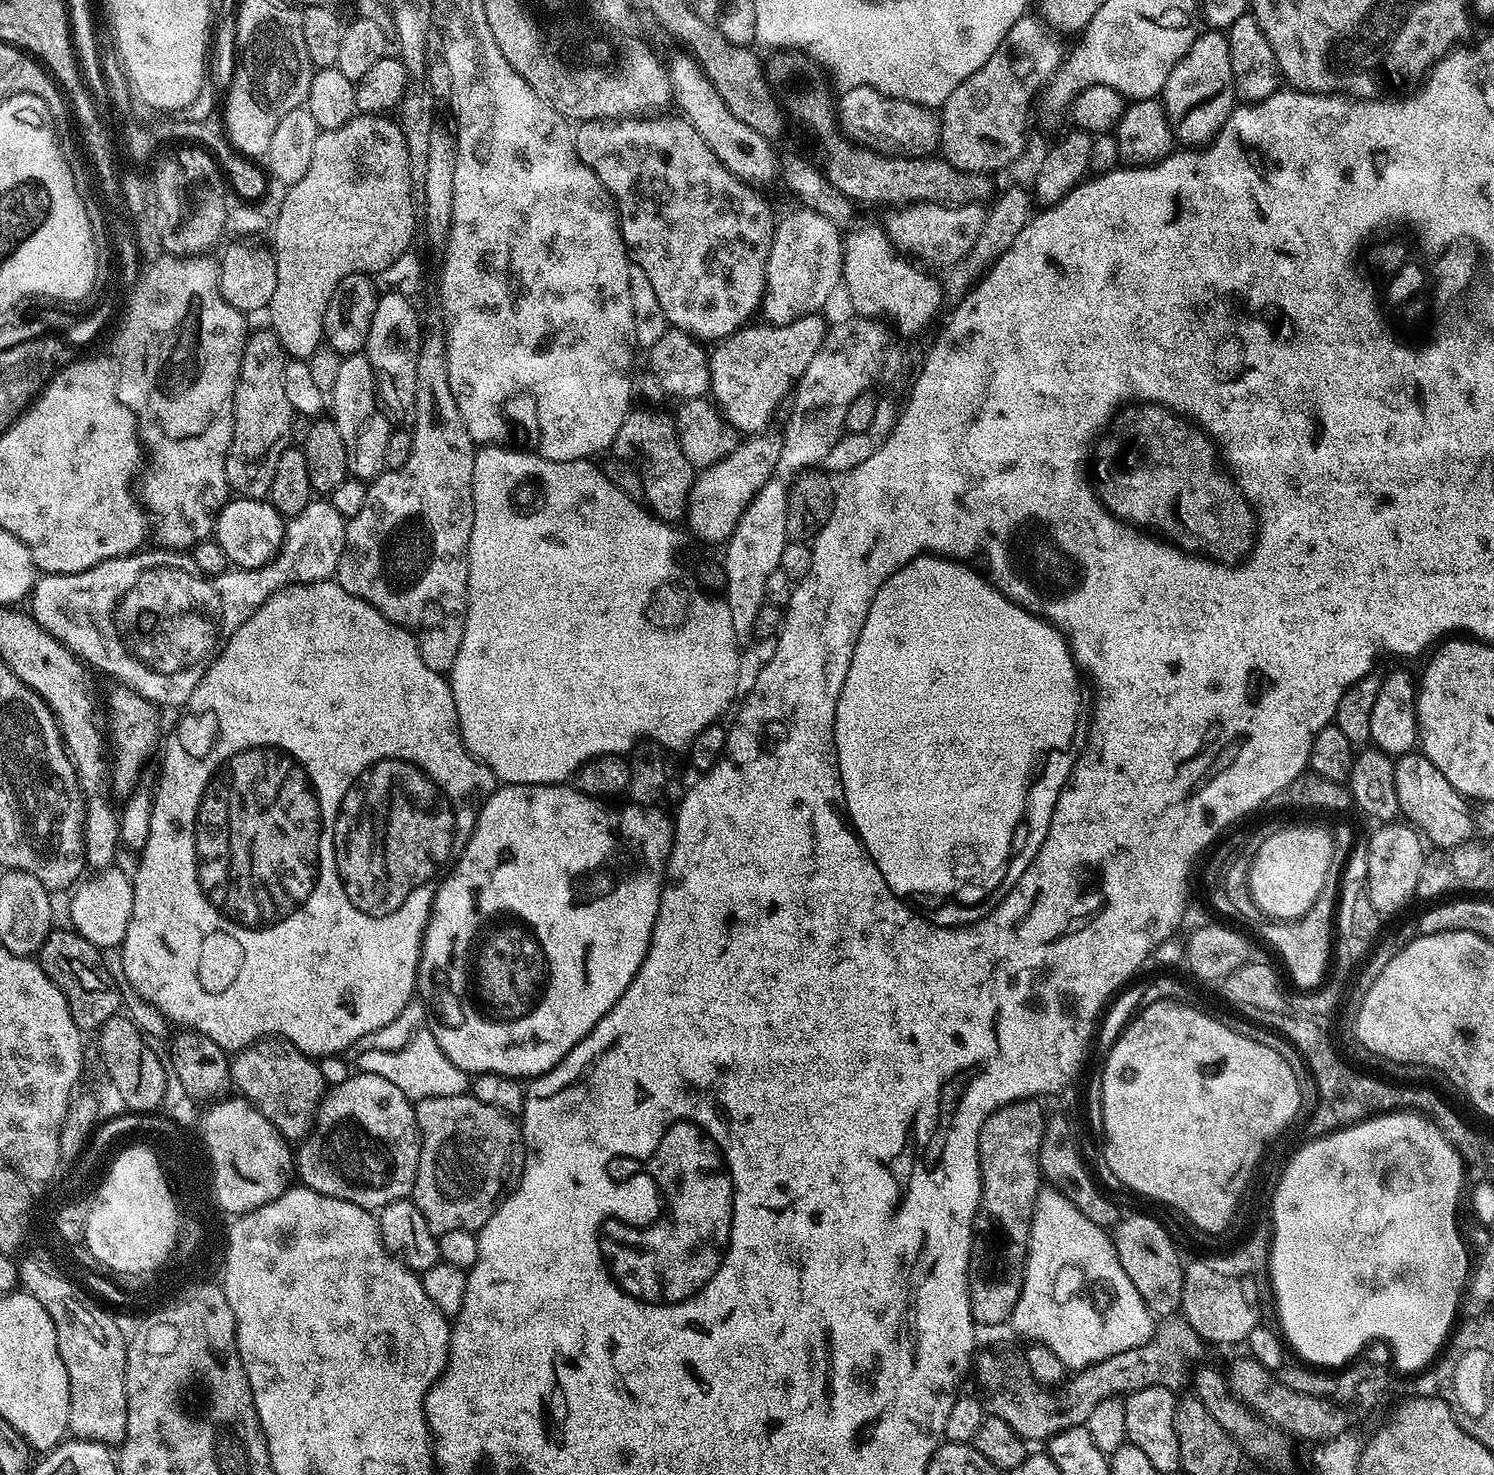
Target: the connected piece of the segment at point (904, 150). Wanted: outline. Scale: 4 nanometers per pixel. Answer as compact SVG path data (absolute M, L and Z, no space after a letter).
M852 87L845 89L841 98L836 102L837 125L843 135L853 143L862 144L870 150L881 155L892 156L926 156L931 155L938 147L940 141L939 117L928 108L920 104L906 102L904 99L884 97L872 87Z

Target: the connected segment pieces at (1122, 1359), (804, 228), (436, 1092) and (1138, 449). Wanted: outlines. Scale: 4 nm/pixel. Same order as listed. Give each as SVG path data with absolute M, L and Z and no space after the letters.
M1168 1318L1161 1324L1164 1325L1161 1328L1159 1325L1153 1331L1152 1339L1147 1340L1142 1346L1134 1350L1122 1350L1122 1354L1114 1354L1102 1362L1091 1364L1089 1368L1079 1369L1073 1375L1076 1377L1072 1381L1069 1379L1063 1385L1065 1388L1057 1396L1051 1396L1050 1393L1040 1389L1043 1388L1041 1381L1035 1380L1030 1374L1028 1363L1024 1361L1019 1351L1016 1353L1012 1348L988 1348L984 1353L981 1351L974 1360L974 1376L976 1372L976 1384L980 1387L978 1399L983 1404L987 1415L1002 1418L1002 1422L1006 1422L1006 1426L1010 1426L1010 1430L1017 1432L1025 1442L1032 1442L1032 1440L1047 1442L1053 1436L1062 1434L1066 1430L1087 1425L1094 1406L1098 1406L1098 1402L1103 1400L1110 1400L1129 1392L1146 1390L1146 1386L1162 1386L1180 1390L1184 1384L1184 1360L1192 1360L1199 1354L1202 1341L1200 1335L1183 1318Z
M801 207L783 216L772 235L770 258L767 260L767 286L761 304L761 313L767 323L789 325L798 318L815 315L831 296L843 279L844 238L840 236L839 225L817 211Z
M420 1029L400 1051L368 1050L355 1055L355 1069L359 1072L376 1074L398 1087L408 1100L425 1100L430 1097L456 1097L465 1095L470 1088L469 1073L454 1066L437 1044L431 1029Z
M1159 404L1130 406L1115 417L1110 431L1095 447L1094 480L1105 508L1114 516L1134 526L1149 524L1152 528L1162 528L1185 550L1207 554L1220 562L1239 561L1252 551L1258 535L1252 505L1241 494L1236 481L1218 463L1217 451L1208 437L1187 419L1161 408Z

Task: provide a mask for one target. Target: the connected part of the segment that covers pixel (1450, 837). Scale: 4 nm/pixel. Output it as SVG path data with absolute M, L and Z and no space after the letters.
M1413 750L1404 756L1395 757L1392 770L1394 772L1394 790L1398 790L1400 816L1409 825L1419 829L1429 845L1432 843L1434 844L1432 846L1437 849L1457 848L1460 844L1465 844L1473 839L1474 812L1472 808L1468 809L1469 801L1461 796L1458 790L1454 790L1454 786L1450 786L1450 782L1446 782L1446 774L1442 774L1442 770L1438 770L1434 766L1434 762L1430 762L1430 758L1424 756L1423 751Z

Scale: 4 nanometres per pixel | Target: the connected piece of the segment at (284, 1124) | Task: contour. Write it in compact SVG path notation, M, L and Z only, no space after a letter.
M265 1038L240 1049L231 1057L232 1083L283 1134L289 1142L303 1141L316 1123L316 1112L324 1099L324 1072L313 1057L283 1038Z

